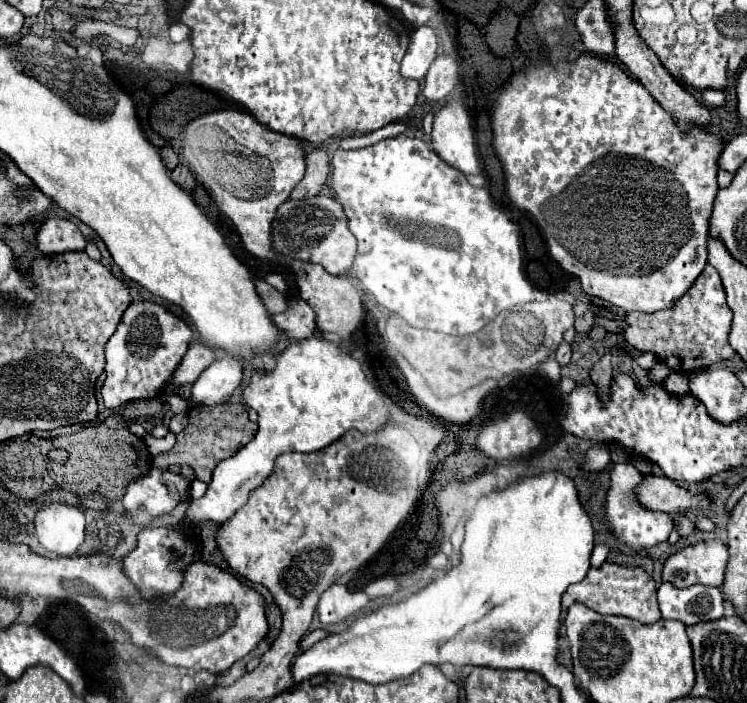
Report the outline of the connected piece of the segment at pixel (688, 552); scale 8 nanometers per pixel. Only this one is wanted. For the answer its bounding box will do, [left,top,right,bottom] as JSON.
[662,539,728,587]

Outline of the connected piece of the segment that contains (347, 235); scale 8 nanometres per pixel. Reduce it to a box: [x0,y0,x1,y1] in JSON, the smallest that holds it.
[272,195,356,275]

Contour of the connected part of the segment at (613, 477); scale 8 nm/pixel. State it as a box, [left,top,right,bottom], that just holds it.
[604,463,674,549]

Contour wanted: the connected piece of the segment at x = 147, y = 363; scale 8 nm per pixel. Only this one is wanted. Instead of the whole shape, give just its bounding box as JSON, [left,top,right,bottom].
[100,301,192,409]

